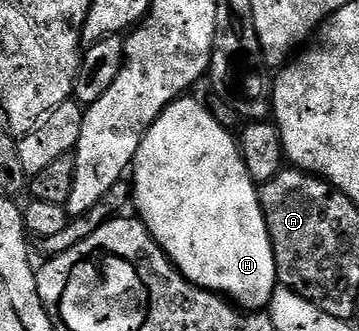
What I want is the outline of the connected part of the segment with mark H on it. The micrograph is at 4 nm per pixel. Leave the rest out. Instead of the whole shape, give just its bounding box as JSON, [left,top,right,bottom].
[133,97,277,313]

